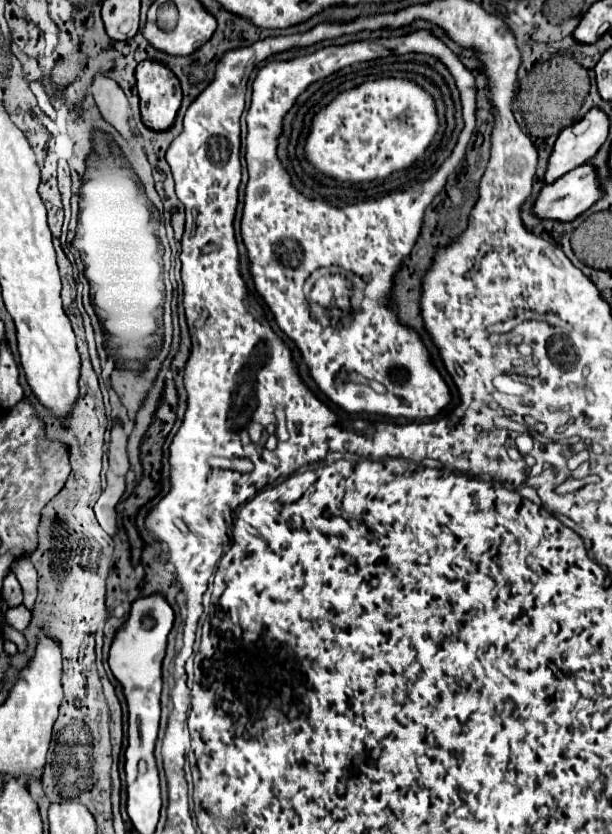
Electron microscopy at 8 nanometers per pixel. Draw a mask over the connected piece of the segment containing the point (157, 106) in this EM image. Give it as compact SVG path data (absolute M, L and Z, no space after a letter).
M141 61L135 71L141 99L141 121L153 131L167 131L181 107L179 79L157 61Z

